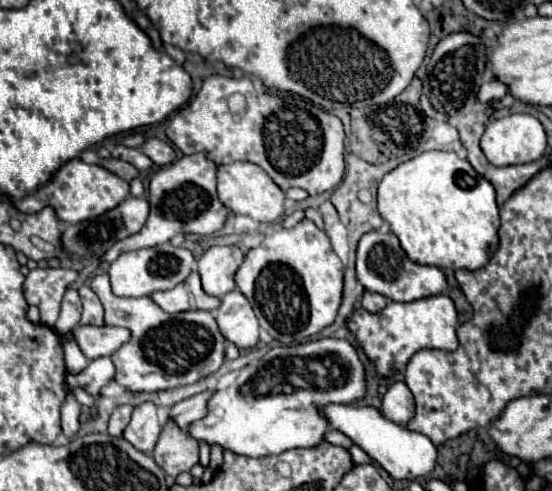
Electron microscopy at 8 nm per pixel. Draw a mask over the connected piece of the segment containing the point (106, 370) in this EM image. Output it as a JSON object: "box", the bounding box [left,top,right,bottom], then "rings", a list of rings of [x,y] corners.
{"box":[66,357,114,397],"rings":[[[98,357],[92,359],[86,369],[80,373],[70,373],[66,371],[66,387],[68,391],[74,391],[76,387],[84,389],[92,397],[100,395],[100,389],[114,379],[114,363],[110,357]]]}

